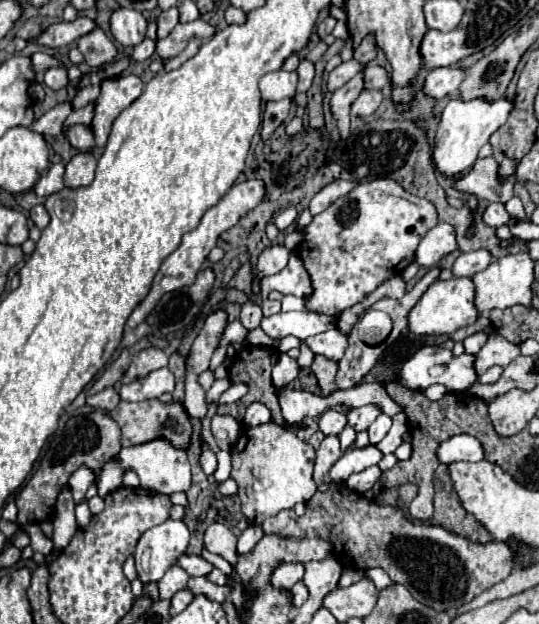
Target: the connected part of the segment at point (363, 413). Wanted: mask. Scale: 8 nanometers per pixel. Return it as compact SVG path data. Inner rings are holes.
M364 405L358 409L352 409L348 413L348 425L354 427L354 431L366 431L370 423L382 413L380 405Z

